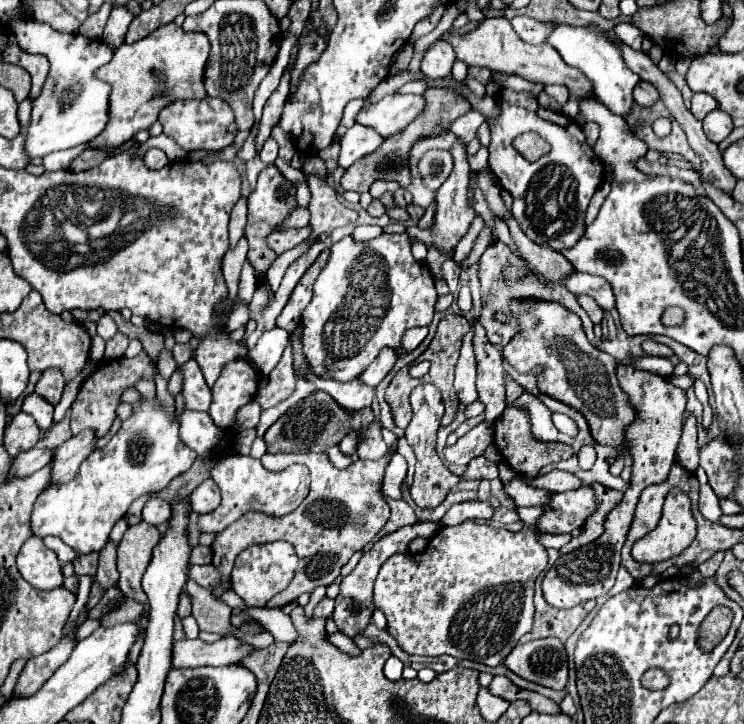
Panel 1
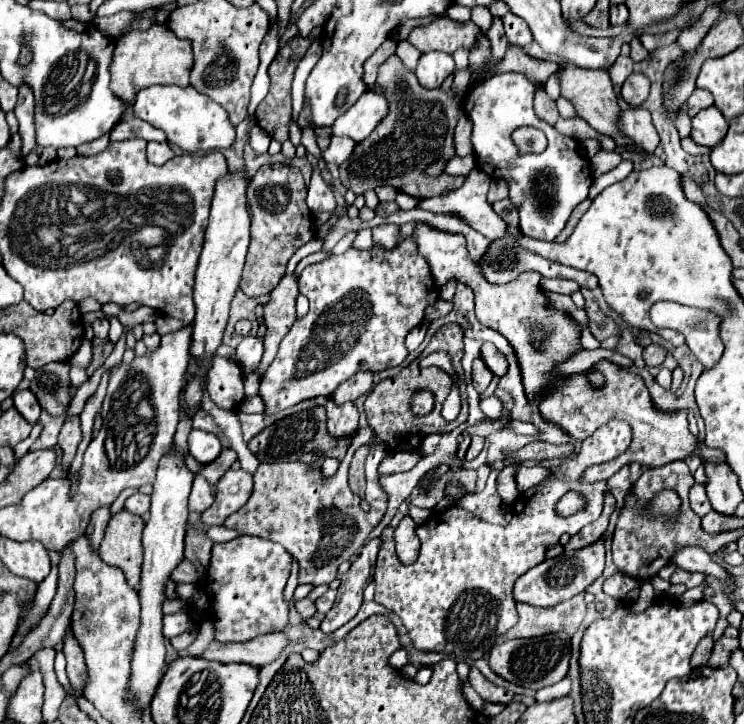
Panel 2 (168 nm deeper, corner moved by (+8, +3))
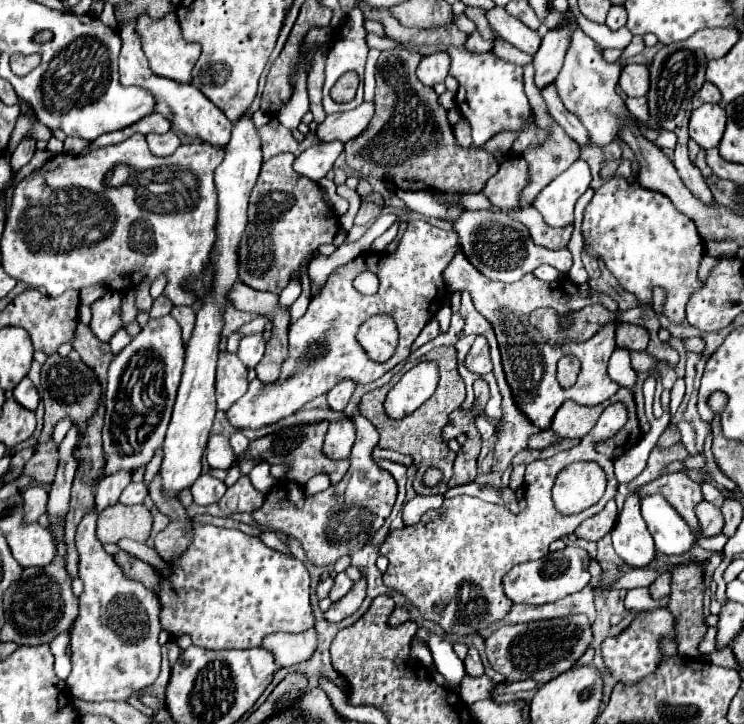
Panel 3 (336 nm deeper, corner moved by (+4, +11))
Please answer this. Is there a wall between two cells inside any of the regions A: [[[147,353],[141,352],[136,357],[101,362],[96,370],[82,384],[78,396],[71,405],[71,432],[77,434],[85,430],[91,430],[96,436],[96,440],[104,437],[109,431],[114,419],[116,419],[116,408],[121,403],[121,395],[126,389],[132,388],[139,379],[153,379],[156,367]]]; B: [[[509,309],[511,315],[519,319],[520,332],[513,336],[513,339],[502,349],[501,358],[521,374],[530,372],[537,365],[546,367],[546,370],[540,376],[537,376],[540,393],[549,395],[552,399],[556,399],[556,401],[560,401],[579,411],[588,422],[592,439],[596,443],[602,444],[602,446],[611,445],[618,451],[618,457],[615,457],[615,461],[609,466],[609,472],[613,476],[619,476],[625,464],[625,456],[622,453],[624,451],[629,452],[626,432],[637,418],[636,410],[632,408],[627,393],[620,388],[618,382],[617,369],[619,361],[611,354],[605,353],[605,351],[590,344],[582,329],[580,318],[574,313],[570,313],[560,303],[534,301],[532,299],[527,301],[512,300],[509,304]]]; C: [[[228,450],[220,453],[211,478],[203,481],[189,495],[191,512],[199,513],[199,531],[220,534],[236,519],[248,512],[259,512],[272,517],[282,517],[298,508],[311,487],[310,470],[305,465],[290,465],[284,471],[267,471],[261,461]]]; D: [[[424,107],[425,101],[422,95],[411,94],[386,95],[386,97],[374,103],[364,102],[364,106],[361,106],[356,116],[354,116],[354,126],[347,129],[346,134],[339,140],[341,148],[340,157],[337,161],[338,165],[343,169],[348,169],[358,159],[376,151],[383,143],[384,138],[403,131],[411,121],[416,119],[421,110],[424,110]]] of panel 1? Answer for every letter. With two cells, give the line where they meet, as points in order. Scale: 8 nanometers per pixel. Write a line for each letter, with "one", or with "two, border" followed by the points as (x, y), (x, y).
A: one
B: one
C: two, border (211, 478), (219, 488), (220, 502), (214, 510), (199, 515)
D: two, border (355, 124), (359, 123), (369, 126), (383, 138)

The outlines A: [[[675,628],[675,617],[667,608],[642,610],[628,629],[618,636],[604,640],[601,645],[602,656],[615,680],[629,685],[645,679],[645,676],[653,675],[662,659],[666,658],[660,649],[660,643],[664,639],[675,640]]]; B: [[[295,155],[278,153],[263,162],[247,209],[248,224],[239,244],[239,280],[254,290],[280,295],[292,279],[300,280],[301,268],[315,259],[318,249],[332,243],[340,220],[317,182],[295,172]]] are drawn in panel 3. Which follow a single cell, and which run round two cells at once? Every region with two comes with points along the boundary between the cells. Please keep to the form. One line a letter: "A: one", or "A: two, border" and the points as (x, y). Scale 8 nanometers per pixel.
A: one
B: one

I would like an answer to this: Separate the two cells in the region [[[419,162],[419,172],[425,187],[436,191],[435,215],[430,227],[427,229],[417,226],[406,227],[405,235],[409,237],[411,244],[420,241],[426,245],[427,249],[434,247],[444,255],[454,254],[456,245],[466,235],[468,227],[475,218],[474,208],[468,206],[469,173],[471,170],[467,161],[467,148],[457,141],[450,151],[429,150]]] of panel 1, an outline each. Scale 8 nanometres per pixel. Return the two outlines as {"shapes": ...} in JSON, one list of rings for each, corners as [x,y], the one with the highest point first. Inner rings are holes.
{"shapes":[[[[457,141],[449,151],[452,154],[454,168],[451,171],[448,179],[435,192],[435,215],[433,223],[427,229],[421,229],[417,226],[406,227],[405,235],[409,237],[409,243],[413,244],[415,241],[424,243],[427,249],[434,247],[444,255],[454,254],[456,245],[460,239],[466,235],[469,230],[475,212],[473,207],[468,206],[468,189],[469,189],[469,173],[471,172],[469,163],[467,161],[467,148],[461,142]]],[[[429,150],[419,162],[419,172],[425,187],[435,191],[444,184],[454,168],[452,154],[447,150]]]]}

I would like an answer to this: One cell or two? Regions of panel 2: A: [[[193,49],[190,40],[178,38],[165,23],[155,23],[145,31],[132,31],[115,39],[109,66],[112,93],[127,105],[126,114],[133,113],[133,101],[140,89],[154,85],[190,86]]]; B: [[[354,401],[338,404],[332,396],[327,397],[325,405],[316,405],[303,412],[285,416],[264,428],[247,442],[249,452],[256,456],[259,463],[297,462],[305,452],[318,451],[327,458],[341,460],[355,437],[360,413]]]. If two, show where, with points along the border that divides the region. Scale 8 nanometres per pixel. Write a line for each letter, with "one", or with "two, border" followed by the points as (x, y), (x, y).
A: one
B: two, border (325, 405), (326, 429), (333, 437), (346, 437), (352, 432), (354, 433)

